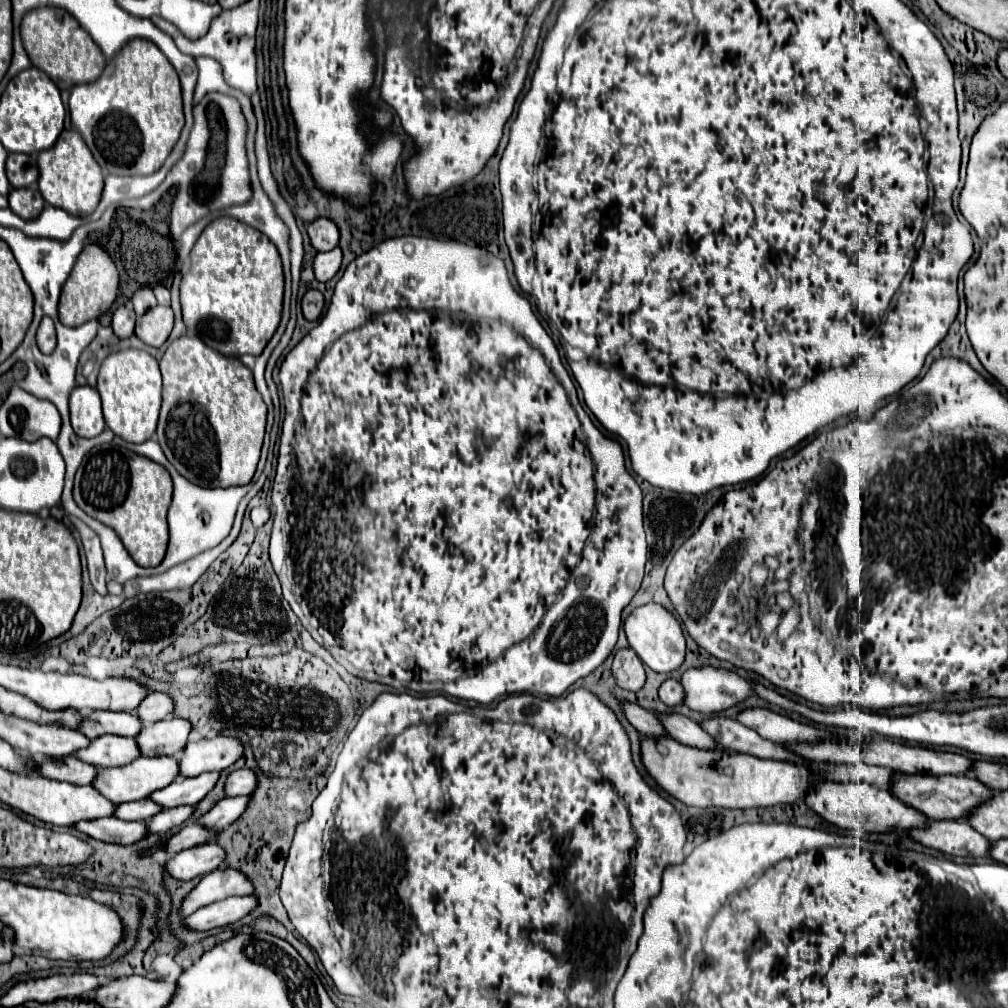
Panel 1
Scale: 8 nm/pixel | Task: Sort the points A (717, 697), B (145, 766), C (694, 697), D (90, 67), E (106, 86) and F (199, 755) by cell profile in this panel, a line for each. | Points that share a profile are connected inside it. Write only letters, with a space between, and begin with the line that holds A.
A C
B
D
E
F

